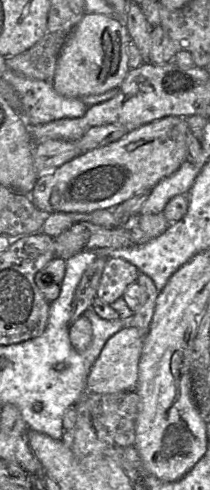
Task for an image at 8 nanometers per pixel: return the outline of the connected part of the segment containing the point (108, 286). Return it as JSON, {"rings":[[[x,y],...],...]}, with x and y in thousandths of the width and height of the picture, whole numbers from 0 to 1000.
{"rings":[[[519,524],[505,531],[457,604],[490,616],[529,620],[586,606],[600,586],[643,576],[657,549],[571,524]]]}

